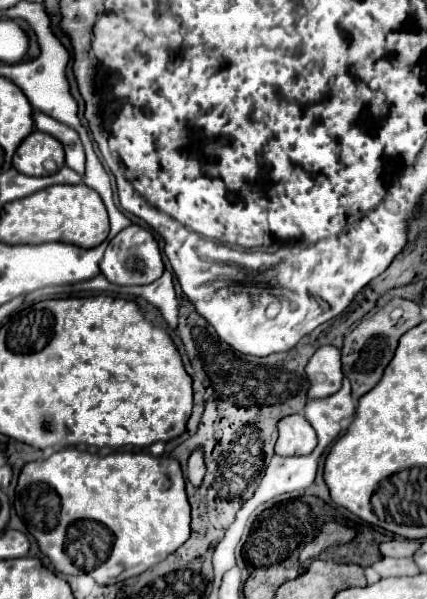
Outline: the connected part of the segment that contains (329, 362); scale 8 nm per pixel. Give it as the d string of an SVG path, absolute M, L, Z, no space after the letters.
M323 345L315 351L311 361L307 363L307 377L309 377L309 397L327 397L335 393L341 385L343 373L341 373L341 351L335 345Z

